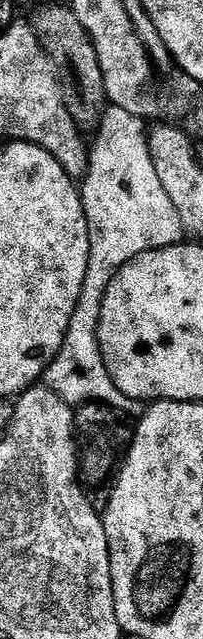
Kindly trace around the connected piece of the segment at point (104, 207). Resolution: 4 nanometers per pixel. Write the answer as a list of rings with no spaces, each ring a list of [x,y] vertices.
[[[111,104],[104,106],[101,121],[95,130],[97,138],[91,141],[89,149],[89,169],[79,185],[91,243],[91,251],[87,259],[87,279],[83,279],[83,291],[79,291],[79,303],[75,303],[75,315],[71,315],[71,323],[67,327],[63,347],[59,347],[43,381],[44,388],[55,391],[55,395],[65,398],[68,405],[80,407],[86,403],[97,402],[126,418],[133,417],[132,419],[140,418],[143,412],[142,402],[123,395],[123,391],[115,387],[104,361],[99,359],[97,324],[101,314],[103,295],[113,276],[131,259],[152,249],[178,245],[185,235],[179,220],[179,213],[175,210],[174,203],[168,198],[163,183],[159,183],[159,174],[155,172],[155,163],[151,159],[145,125],[146,122],[142,118],[131,115],[131,111],[123,111],[123,107]]]

